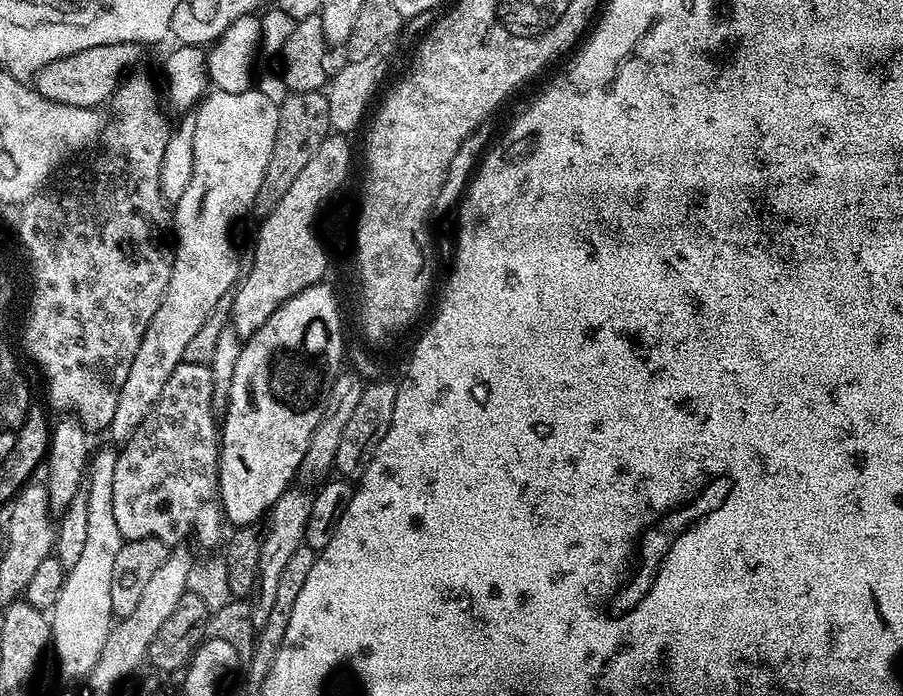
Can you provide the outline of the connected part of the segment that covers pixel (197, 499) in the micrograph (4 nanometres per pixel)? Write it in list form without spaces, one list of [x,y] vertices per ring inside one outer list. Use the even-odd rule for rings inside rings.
[[[181,362],[174,374],[170,374],[170,379],[162,389],[162,394],[158,402],[146,414],[146,418],[138,426],[131,438],[119,449],[116,465],[114,466],[114,522],[118,522],[118,530],[125,541],[141,540],[142,538],[158,538],[163,540],[169,546],[179,545],[184,542],[187,536],[196,535],[196,540],[204,548],[212,548],[220,540],[220,527],[225,527],[226,517],[224,509],[221,507],[220,495],[220,434],[221,429],[218,427],[218,413],[212,408],[212,399],[214,398],[214,378],[212,369],[209,365],[190,365]]]

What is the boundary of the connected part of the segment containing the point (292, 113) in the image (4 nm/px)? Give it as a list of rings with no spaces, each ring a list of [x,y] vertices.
[[[323,91],[319,92],[288,92],[285,100],[279,101],[278,107],[278,134],[274,138],[274,150],[266,168],[266,174],[262,178],[262,186],[256,195],[254,212],[257,217],[269,216],[282,202],[282,194],[290,190],[294,178],[304,167],[310,158],[314,158],[314,150],[322,146],[322,142],[332,132],[330,126],[330,102]]]

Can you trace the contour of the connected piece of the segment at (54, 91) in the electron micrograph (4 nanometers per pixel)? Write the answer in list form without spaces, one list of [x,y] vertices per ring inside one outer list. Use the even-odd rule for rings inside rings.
[[[134,42],[107,44],[106,46],[90,46],[90,50],[78,50],[78,54],[70,54],[66,58],[58,58],[38,70],[34,77],[34,87],[42,98],[50,98],[50,102],[62,102],[66,106],[82,106],[83,108],[99,109],[100,104],[107,105],[112,96],[120,88],[126,73],[140,60],[141,45]]]

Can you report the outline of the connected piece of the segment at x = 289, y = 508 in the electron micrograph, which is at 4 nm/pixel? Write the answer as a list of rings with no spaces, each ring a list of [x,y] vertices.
[[[289,486],[274,502],[274,506],[267,513],[266,542],[262,542],[262,562],[258,562],[258,578],[256,579],[256,591],[251,601],[253,626],[259,630],[266,626],[266,618],[270,618],[270,609],[274,607],[274,598],[278,598],[278,577],[282,575],[282,569],[286,561],[294,555],[294,550],[304,543],[306,534],[306,522],[310,518],[310,506],[312,505],[313,493],[304,488]]]

